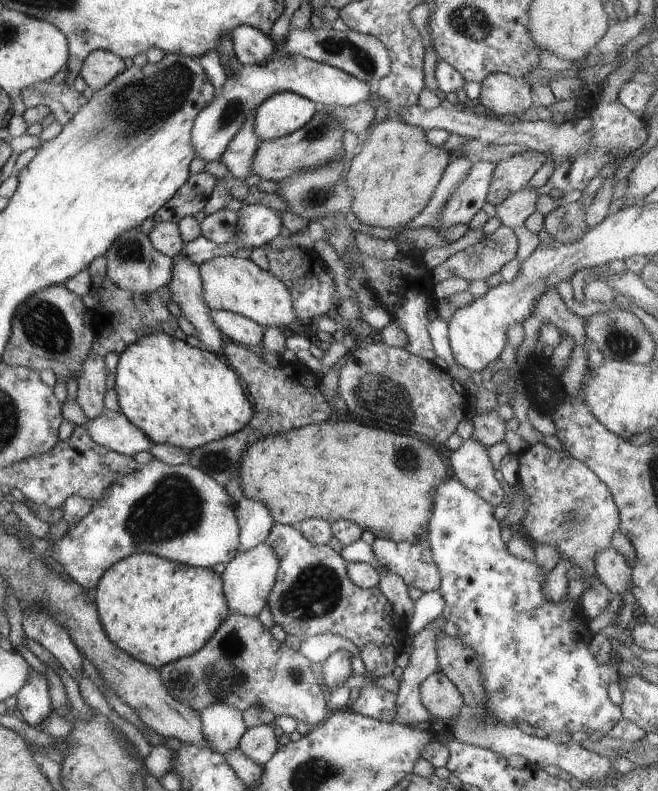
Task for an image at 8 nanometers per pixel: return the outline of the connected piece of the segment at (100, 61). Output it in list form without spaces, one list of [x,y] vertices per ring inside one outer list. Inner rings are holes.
[[[95,50],[83,59],[77,70],[95,93],[110,84],[116,76],[120,76],[126,70],[126,64],[121,56],[116,56],[113,52]]]

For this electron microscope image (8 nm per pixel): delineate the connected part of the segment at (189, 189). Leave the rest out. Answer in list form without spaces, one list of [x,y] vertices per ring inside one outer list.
[[[208,172],[190,173],[186,184],[183,184],[182,188],[179,188],[178,192],[151,217],[155,222],[168,221],[178,225],[184,216],[194,216],[205,208],[212,191],[216,188],[216,181],[216,176]]]

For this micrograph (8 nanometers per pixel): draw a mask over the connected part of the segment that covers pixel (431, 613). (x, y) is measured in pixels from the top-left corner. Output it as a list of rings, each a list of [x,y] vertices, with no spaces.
[[[438,590],[423,593],[418,600],[414,601],[414,606],[414,616],[407,623],[409,638],[418,634],[430,620],[441,617],[444,608],[446,608],[446,602],[444,602],[442,592]]]

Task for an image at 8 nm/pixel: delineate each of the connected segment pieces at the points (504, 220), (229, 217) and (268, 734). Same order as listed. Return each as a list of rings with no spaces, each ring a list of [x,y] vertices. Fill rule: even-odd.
[[[528,184],[528,187],[510,194],[504,202],[496,204],[496,218],[501,224],[515,229],[522,226],[528,217],[537,210],[540,193],[537,188]]]
[[[218,210],[205,216],[201,222],[201,236],[216,242],[228,244],[238,236],[238,211]]]
[[[266,724],[247,728],[240,739],[238,750],[246,754],[248,760],[254,760],[258,764],[266,764],[280,745],[278,744],[279,730],[275,725]]]

